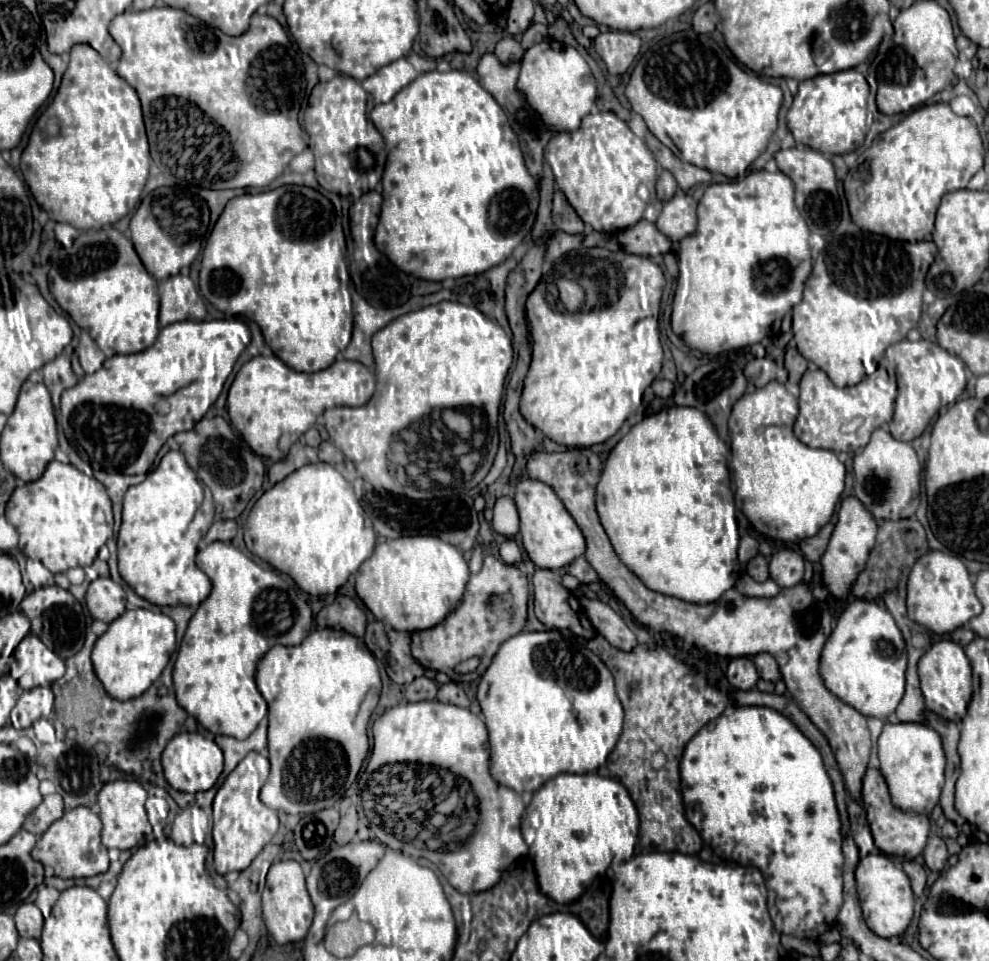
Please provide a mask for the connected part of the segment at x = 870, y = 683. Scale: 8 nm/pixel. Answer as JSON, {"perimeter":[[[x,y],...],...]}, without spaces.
{"perimeter":[[[855,599],[845,607],[823,647],[819,673],[825,687],[843,703],[867,717],[887,719],[903,697],[905,667],[905,641],[891,613],[875,601]]]}

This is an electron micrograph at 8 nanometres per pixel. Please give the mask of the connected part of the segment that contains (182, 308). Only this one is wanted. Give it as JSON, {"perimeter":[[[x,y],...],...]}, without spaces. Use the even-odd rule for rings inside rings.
{"perimeter":[[[179,273],[161,281],[159,297],[161,297],[161,311],[159,311],[161,327],[175,321],[201,321],[207,313],[203,297],[197,293],[197,287],[189,279],[189,275]]]}

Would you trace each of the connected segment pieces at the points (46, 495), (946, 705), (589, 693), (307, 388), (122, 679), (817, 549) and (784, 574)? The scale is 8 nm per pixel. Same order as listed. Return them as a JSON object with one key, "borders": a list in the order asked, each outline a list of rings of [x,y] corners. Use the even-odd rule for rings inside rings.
{"borders":[[[[51,461],[41,479],[13,491],[5,517],[19,533],[19,549],[29,559],[39,559],[51,573],[71,567],[89,567],[105,541],[113,535],[111,499],[105,487],[73,465]]],[[[949,639],[935,643],[919,661],[919,679],[925,697],[925,707],[929,711],[955,723],[959,723],[965,717],[971,699],[971,665],[961,645]]],[[[519,633],[507,639],[491,661],[479,683],[477,701],[485,715],[485,725],[489,729],[491,747],[491,777],[499,785],[507,785],[517,793],[537,791],[545,781],[559,773],[585,773],[597,771],[605,763],[611,749],[615,747],[623,729],[623,707],[615,693],[615,683],[609,669],[591,651],[579,653],[579,675],[581,675],[581,695],[569,699],[565,689],[549,673],[541,673],[535,665],[535,649],[549,645],[549,633]]],[[[257,355],[247,361],[235,375],[227,411],[233,427],[249,443],[249,447],[273,461],[287,456],[290,447],[315,423],[325,411],[337,406],[359,407],[365,405],[375,391],[375,375],[359,361],[335,361],[331,367],[316,373],[297,373],[289,369],[275,355]],[[285,435],[285,451],[279,445]]],[[[149,609],[125,611],[109,625],[93,647],[95,675],[103,683],[109,697],[119,701],[139,697],[161,675],[171,659],[171,653],[175,651],[175,643],[175,623],[171,617]]],[[[827,523],[825,527],[821,527],[821,531],[817,535],[813,535],[809,539],[803,539],[799,543],[799,547],[801,547],[807,561],[815,563],[815,561],[819,561],[823,557],[825,549],[827,549],[827,543],[829,543],[829,537],[831,537],[831,531],[833,531],[833,525]]],[[[781,549],[773,553],[769,563],[769,575],[779,587],[795,587],[803,579],[805,559],[793,549]]]]}

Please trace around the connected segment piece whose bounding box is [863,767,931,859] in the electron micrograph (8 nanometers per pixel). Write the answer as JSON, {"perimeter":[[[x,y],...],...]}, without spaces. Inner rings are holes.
{"perimeter":[[[869,767],[863,779],[863,805],[867,811],[867,819],[871,825],[871,833],[875,839],[875,845],[887,853],[887,855],[899,855],[899,857],[907,857],[907,859],[915,859],[917,855],[923,853],[927,837],[931,833],[931,821],[927,815],[919,815],[919,813],[903,813],[897,807],[893,807],[889,793],[887,793],[887,785],[883,775],[879,773],[879,769]]]}

